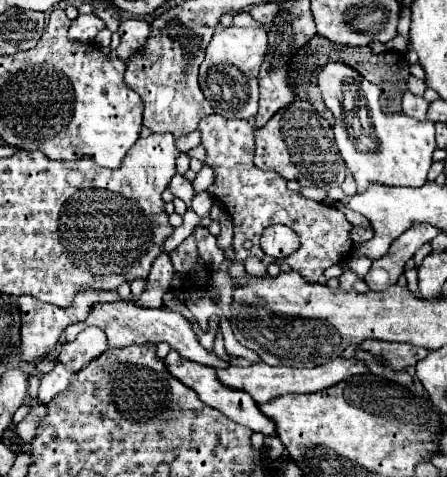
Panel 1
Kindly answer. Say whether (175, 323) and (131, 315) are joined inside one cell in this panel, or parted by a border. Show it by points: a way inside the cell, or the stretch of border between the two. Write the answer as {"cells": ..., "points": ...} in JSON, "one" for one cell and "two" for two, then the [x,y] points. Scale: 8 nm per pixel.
{"cells":"one","points":[[134,312]]}

